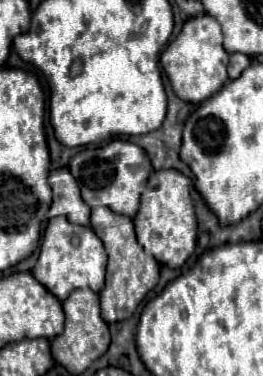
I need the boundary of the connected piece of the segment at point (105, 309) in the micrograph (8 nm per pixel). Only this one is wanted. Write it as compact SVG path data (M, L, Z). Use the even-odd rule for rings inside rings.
M94 207L90 217L90 227L102 239L106 253L108 253L108 269L106 269L106 285L100 291L100 305L102 305L102 319L106 323L122 321L132 317L138 303L146 297L150 289L158 283L158 261L140 247L134 233L134 223L126 215L116 215L108 207Z

